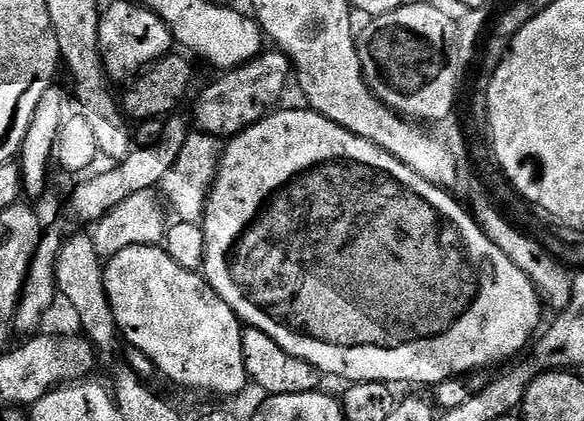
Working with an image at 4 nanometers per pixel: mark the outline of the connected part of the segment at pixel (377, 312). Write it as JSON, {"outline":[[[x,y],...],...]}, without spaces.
{"outline":[[[307,107],[276,112],[269,112],[255,125],[241,130],[227,142],[218,162],[216,180],[212,182],[202,220],[205,237],[202,276],[247,328],[270,335],[270,339],[274,339],[282,351],[310,363],[321,374],[341,377],[344,383],[409,381],[412,385],[435,387],[451,377],[484,371],[480,369],[522,352],[528,340],[530,345],[532,332],[541,328],[540,294],[530,279],[518,267],[514,267],[514,263],[510,263],[510,259],[506,259],[506,255],[498,251],[494,243],[490,243],[475,216],[469,210],[467,213],[451,192],[420,178],[410,167],[372,141],[356,137],[321,113],[313,113]]]}

